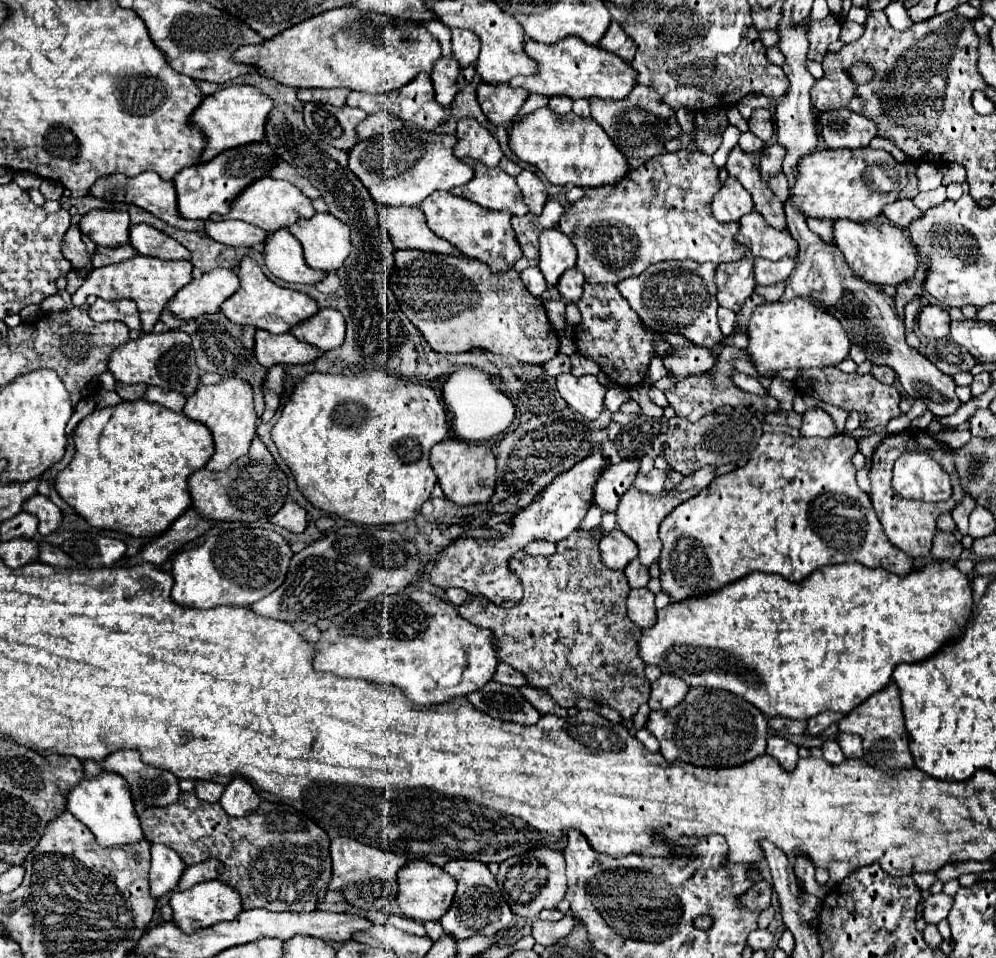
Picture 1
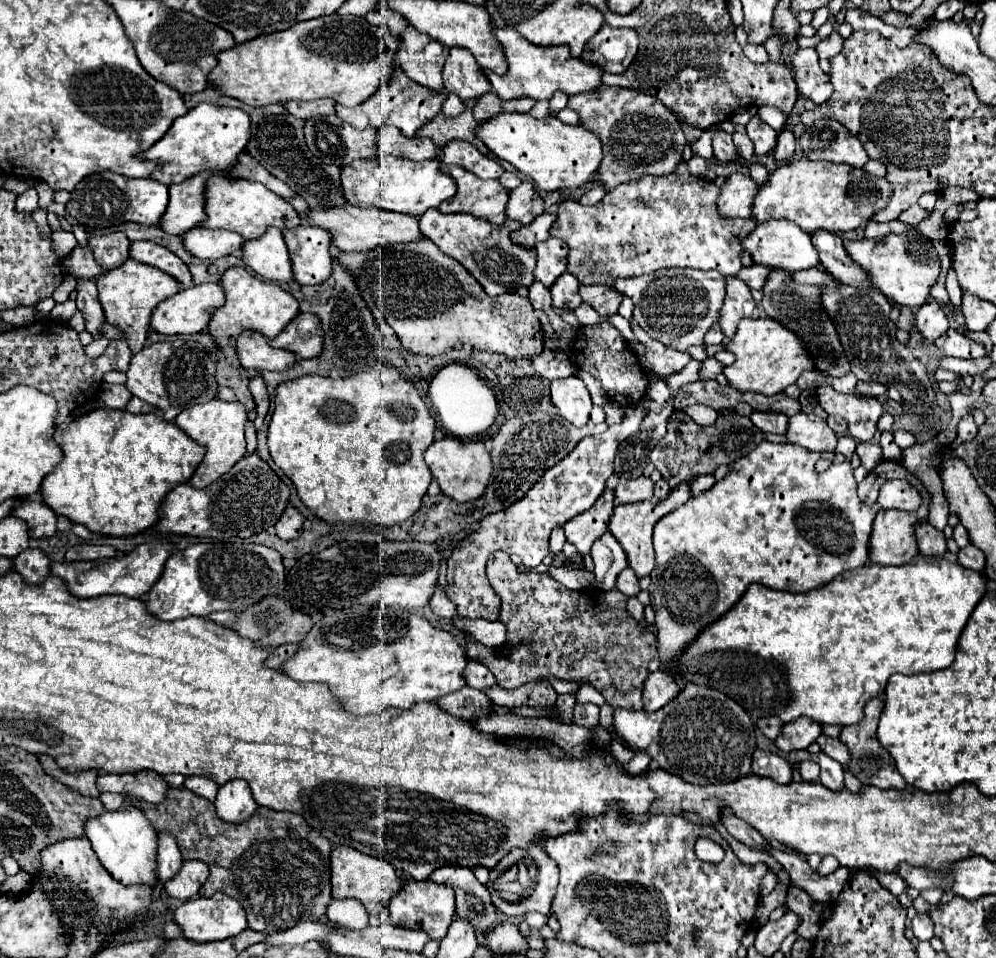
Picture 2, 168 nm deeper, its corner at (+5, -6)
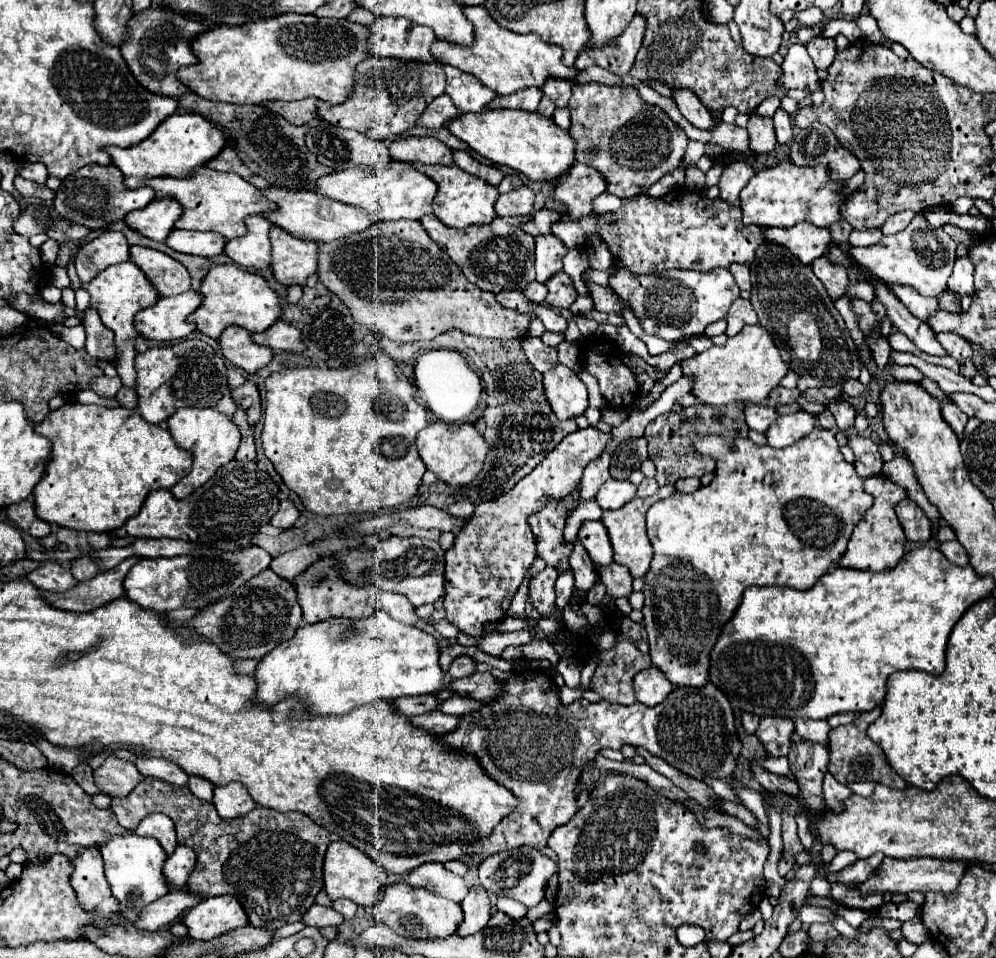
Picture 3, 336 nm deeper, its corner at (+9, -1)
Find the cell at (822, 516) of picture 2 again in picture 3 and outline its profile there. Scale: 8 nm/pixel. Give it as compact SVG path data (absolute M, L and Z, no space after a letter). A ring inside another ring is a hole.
M816 426L814 434L802 438L798 446L788 446L786 450L756 446L750 438L704 438L698 440L696 448L716 458L714 480L692 494L676 492L672 498L656 502L646 514L654 558L642 588L646 596L642 608L644 626L652 664L676 686L706 684L710 650L748 586L812 588L826 572L838 566L854 526L872 506L872 496L862 488L864 478L844 460L834 432L822 426Z

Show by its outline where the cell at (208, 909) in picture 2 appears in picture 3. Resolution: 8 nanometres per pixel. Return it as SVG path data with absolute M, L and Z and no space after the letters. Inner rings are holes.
M212 896L190 908L182 922L194 940L214 940L246 926L248 918L234 896Z

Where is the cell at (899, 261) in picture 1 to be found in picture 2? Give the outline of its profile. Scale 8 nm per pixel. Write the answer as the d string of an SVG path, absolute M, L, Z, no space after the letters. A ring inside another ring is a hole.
M912 229L904 235L888 235L886 239L862 239L862 241L844 241L848 255L870 273L872 283L884 293L892 303L918 309L928 297L932 285L940 277L940 255L930 239L922 237L920 231Z

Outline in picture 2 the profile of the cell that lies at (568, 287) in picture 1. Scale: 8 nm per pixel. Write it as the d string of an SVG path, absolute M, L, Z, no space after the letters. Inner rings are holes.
M572 273L562 275L562 279L558 279L558 283L554 283L554 287L550 287L554 309L574 311L582 303L582 299L578 295L578 287L580 287L580 281Z

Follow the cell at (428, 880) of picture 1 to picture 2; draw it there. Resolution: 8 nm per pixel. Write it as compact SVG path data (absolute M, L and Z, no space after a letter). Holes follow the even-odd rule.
M404 879L398 895L390 901L388 909L394 919L394 923L402 929L412 929L412 931L424 931L428 933L430 939L444 939L446 931L454 919L454 889L448 885L438 885L432 883L430 879L426 881L414 881L414 879Z

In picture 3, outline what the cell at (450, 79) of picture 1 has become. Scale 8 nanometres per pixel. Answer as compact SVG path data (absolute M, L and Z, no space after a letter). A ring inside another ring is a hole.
M382 16L370 30L370 50L376 56L390 56L424 64L436 62L430 52L430 46L436 42L436 36L428 26L418 26L406 18Z

